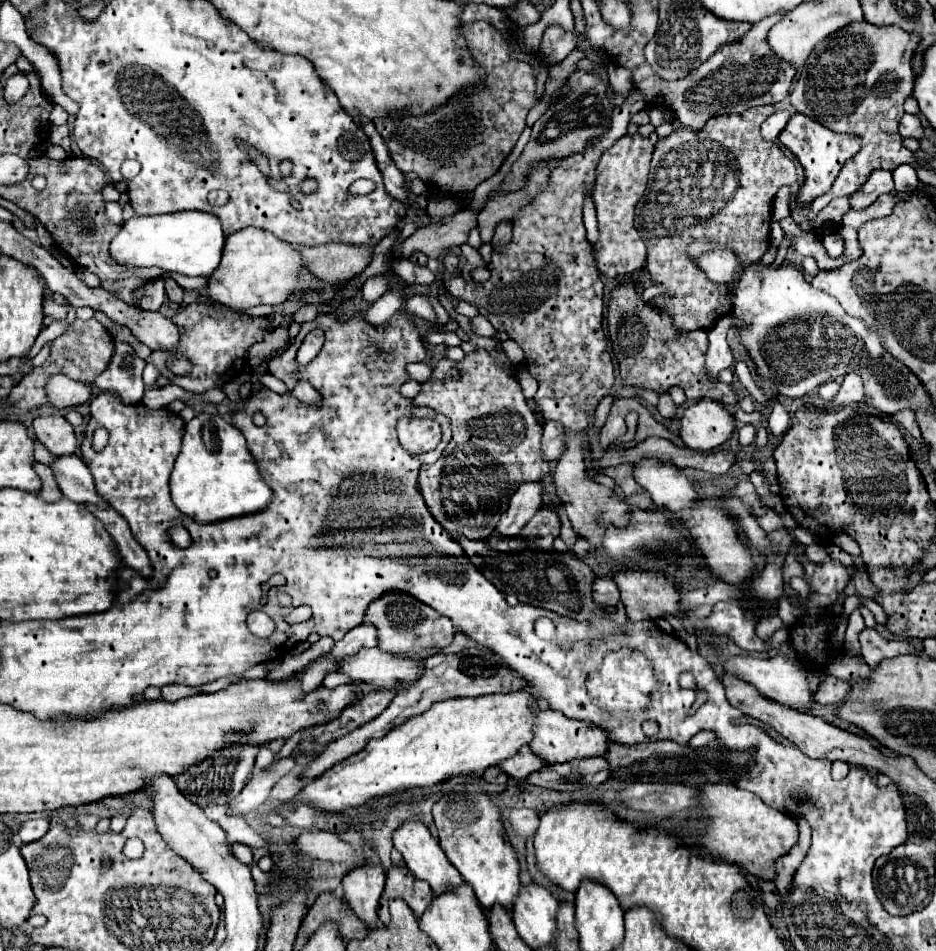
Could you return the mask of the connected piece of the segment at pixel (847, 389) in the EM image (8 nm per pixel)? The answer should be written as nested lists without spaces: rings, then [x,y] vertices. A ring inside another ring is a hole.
[[[851,372],[845,376],[839,394],[829,402],[829,408],[841,408],[841,406],[847,406],[853,402],[861,402],[863,398],[865,398],[863,380],[859,378],[859,372]]]

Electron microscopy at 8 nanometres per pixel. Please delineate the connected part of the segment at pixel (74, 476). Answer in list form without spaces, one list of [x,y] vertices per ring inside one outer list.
[[[57,456],[51,462],[51,470],[63,496],[77,504],[93,504],[99,508],[107,508],[107,502],[95,492],[89,468],[83,464],[83,460],[79,460],[79,456]]]

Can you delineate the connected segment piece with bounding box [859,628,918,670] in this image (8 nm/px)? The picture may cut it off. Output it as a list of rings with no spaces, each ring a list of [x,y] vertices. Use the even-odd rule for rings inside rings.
[[[865,628],[859,634],[859,642],[861,642],[861,654],[865,658],[865,662],[869,664],[869,668],[875,670],[875,666],[879,666],[879,660],[885,658],[893,658],[897,654],[918,653],[909,642],[897,642],[897,640],[885,640],[877,630],[873,628]]]

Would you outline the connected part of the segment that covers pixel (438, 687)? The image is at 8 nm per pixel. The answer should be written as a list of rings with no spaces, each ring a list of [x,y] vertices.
[[[469,648],[469,650],[461,650],[457,654],[443,654],[437,652],[433,656],[429,656],[425,660],[425,676],[419,678],[413,686],[409,686],[407,690],[397,692],[397,696],[393,698],[393,702],[389,704],[389,708],[379,714],[375,720],[363,724],[361,728],[353,730],[351,734],[331,742],[323,754],[315,756],[307,768],[303,770],[303,774],[307,778],[315,778],[319,774],[323,774],[325,770],[333,768],[335,764],[339,764],[341,760],[357,754],[359,750],[363,750],[367,746],[369,740],[373,738],[383,738],[389,730],[393,730],[395,726],[407,722],[411,716],[423,714],[425,710],[431,708],[431,704],[441,702],[441,700],[449,700],[449,698],[457,698],[457,696],[483,696],[483,694],[497,694],[497,692],[513,692],[513,690],[523,690],[527,686],[527,682],[523,682],[519,678],[519,674],[515,674],[495,652],[487,650],[487,648]]]

